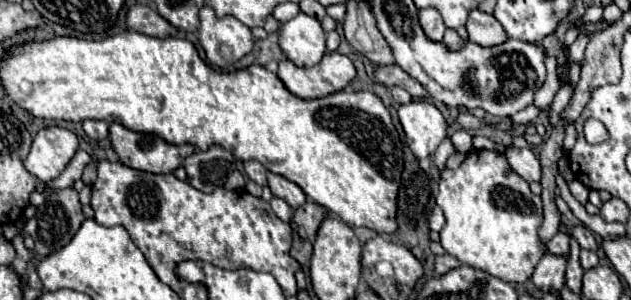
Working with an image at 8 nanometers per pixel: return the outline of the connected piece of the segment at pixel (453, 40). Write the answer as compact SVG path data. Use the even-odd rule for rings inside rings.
M447 28L447 31L445 31L445 37L443 37L443 43L445 43L445 47L447 47L447 49L457 51L457 49L463 49L465 39L463 39L463 37L459 37L459 33L457 33L455 29Z

